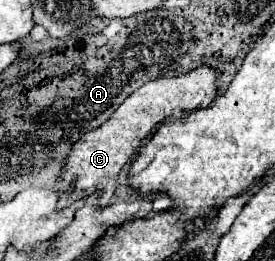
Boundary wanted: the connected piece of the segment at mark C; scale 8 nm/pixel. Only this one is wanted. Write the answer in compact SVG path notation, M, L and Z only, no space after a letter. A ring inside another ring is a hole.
M200 65L184 75L178 77L160 77L154 79L140 89L136 89L116 111L114 115L102 123L100 127L88 131L86 135L80 137L80 141L74 145L70 155L66 157L64 173L62 173L62 187L60 187L60 207L68 207L80 197L92 195L96 191L102 193L102 203L106 203L116 187L118 187L118 177L124 167L124 155L132 153L132 157L138 153L138 149L144 145L146 137L152 133L156 125L160 125L166 117L170 115L180 115L182 111L190 111L196 107L206 107L208 101L216 97L216 83L220 79L220 71L210 65ZM74 181L74 191L66 195Z

